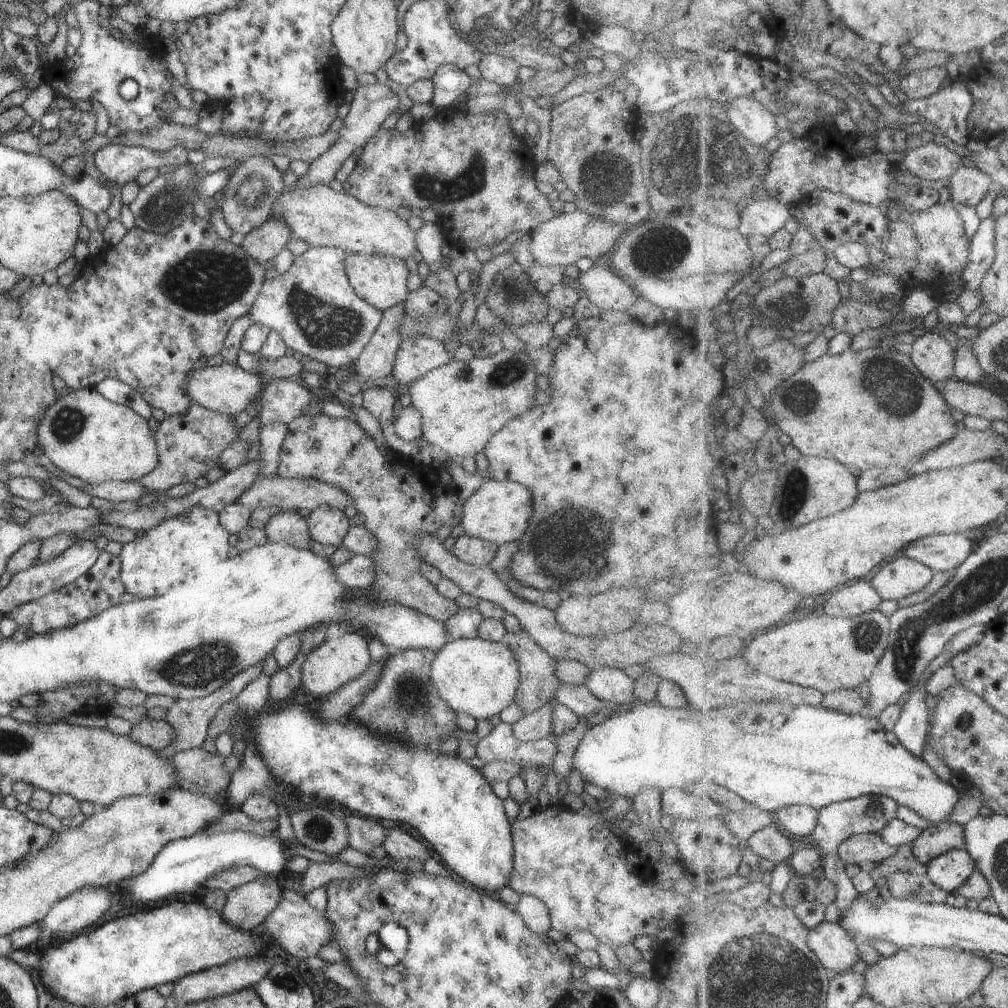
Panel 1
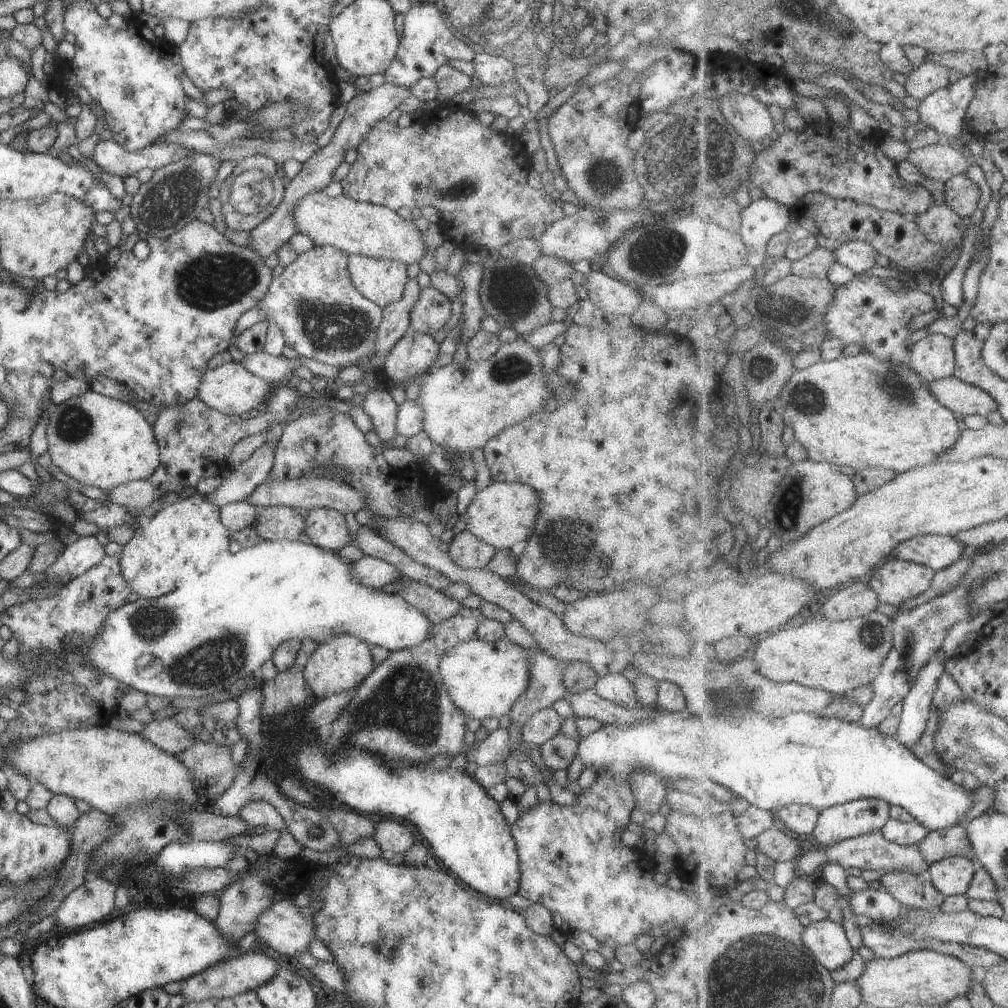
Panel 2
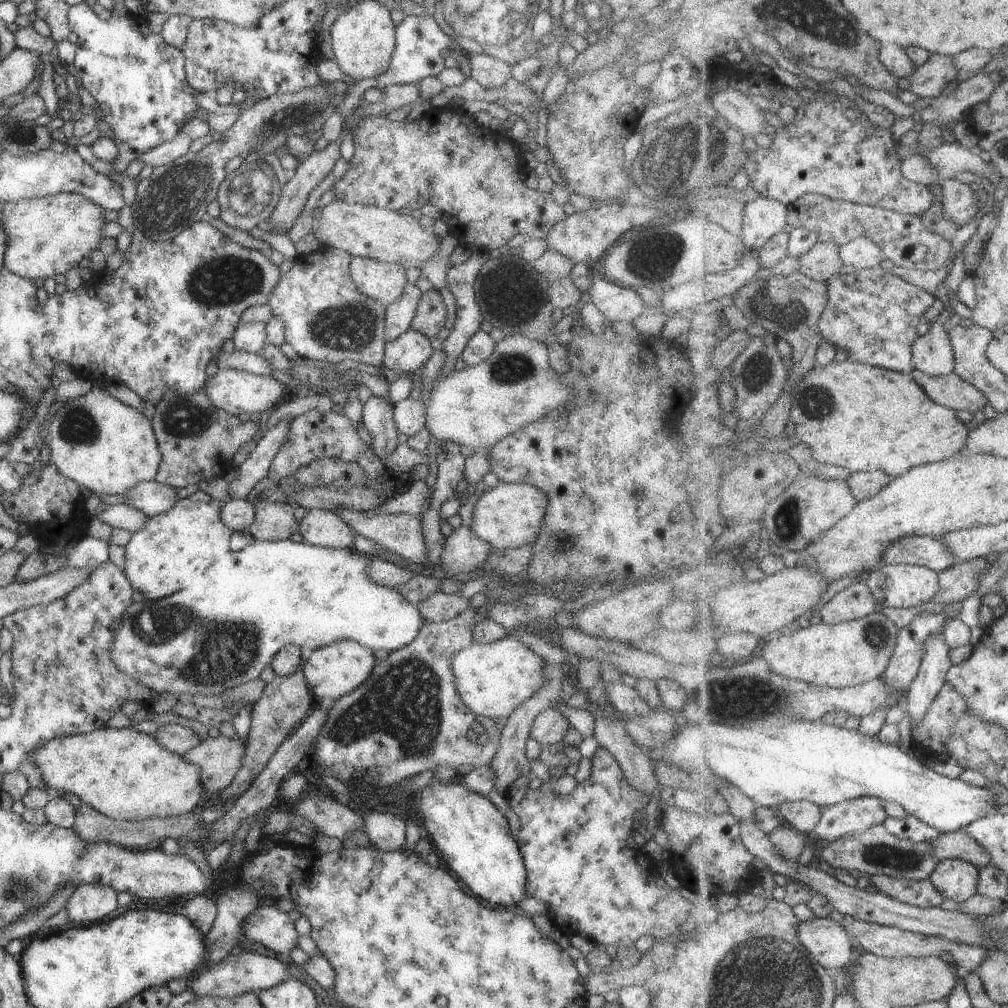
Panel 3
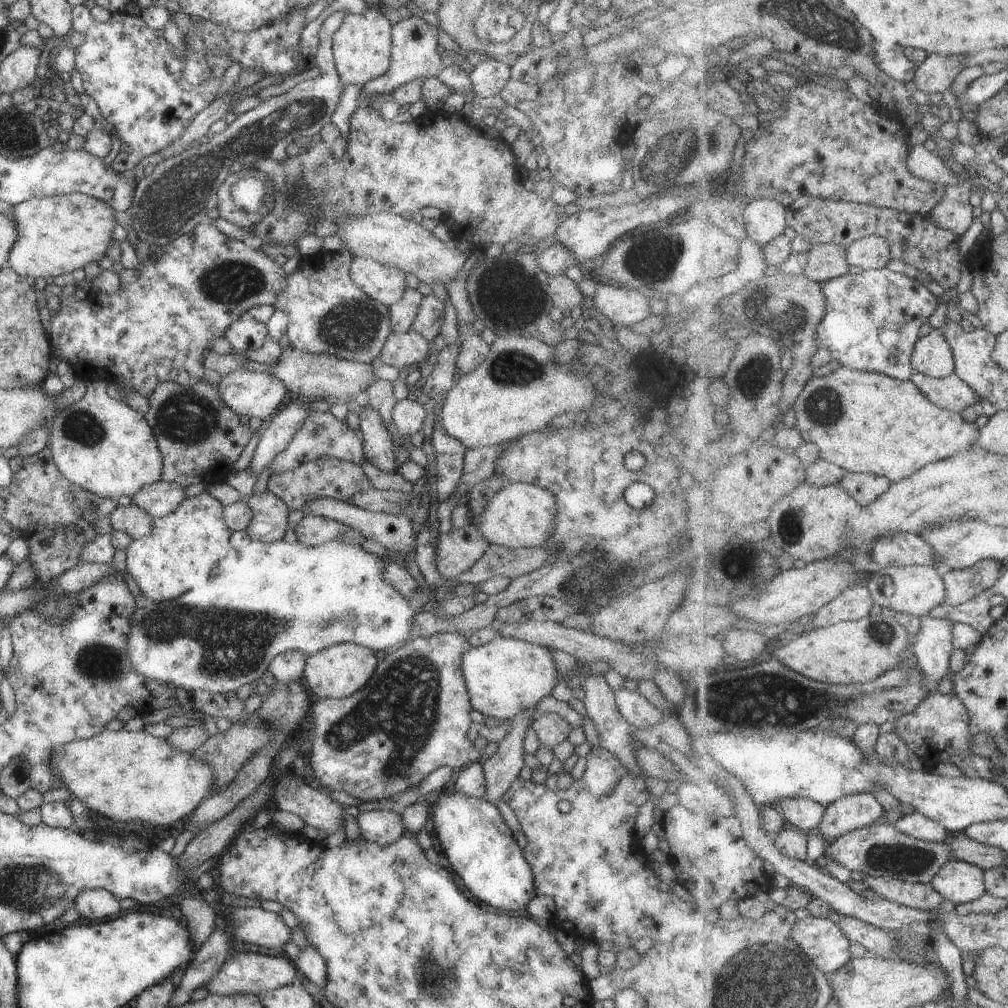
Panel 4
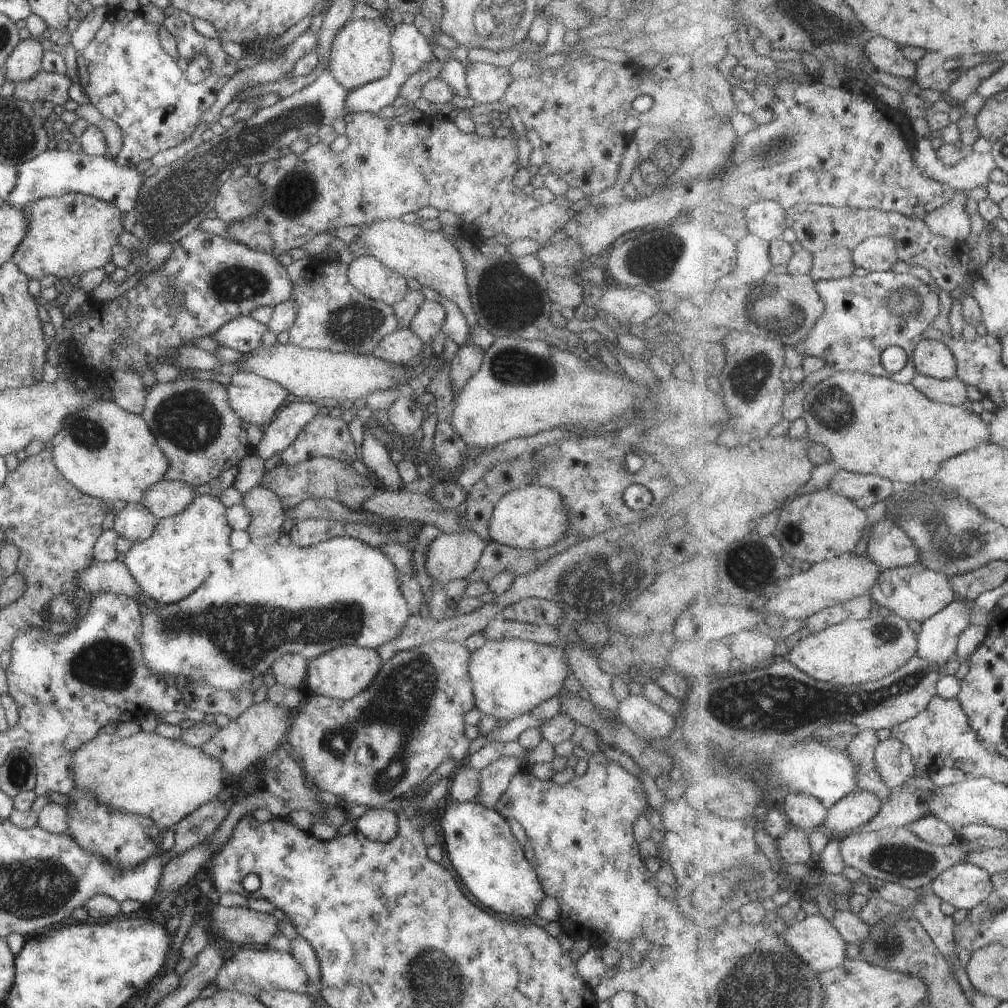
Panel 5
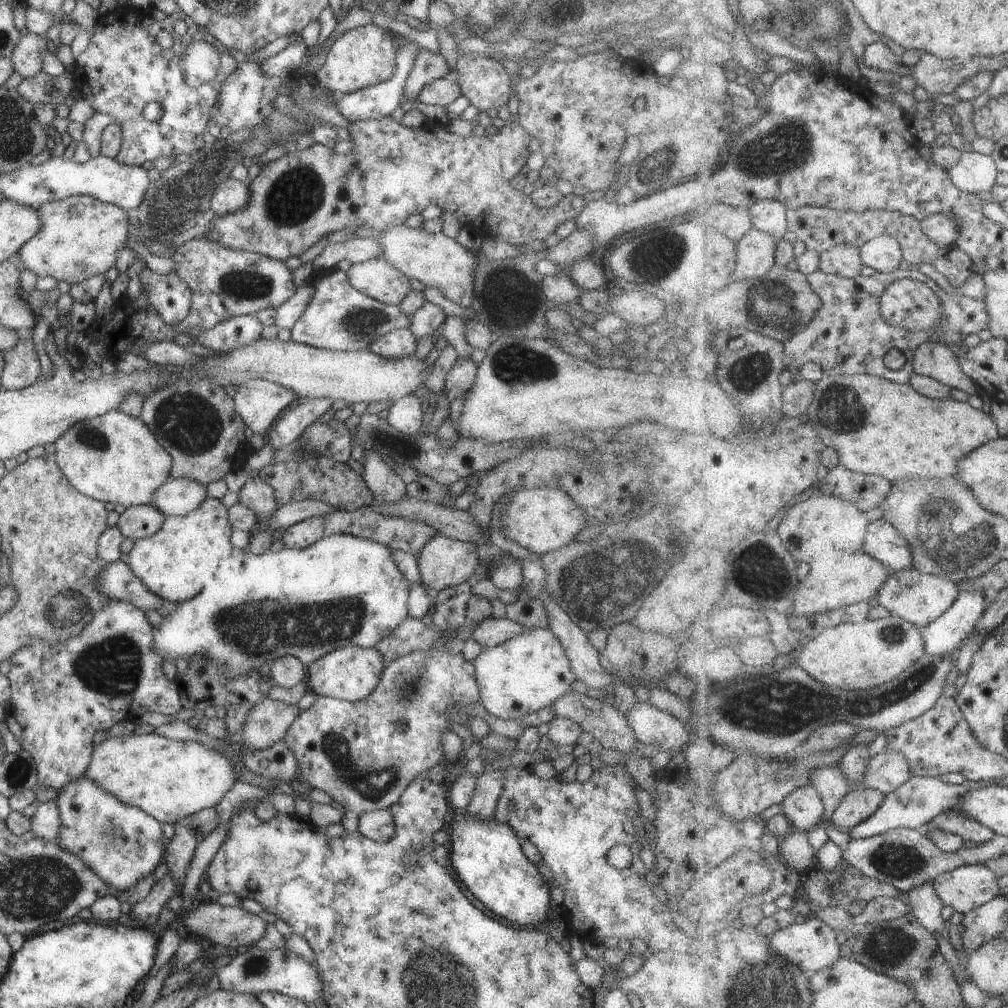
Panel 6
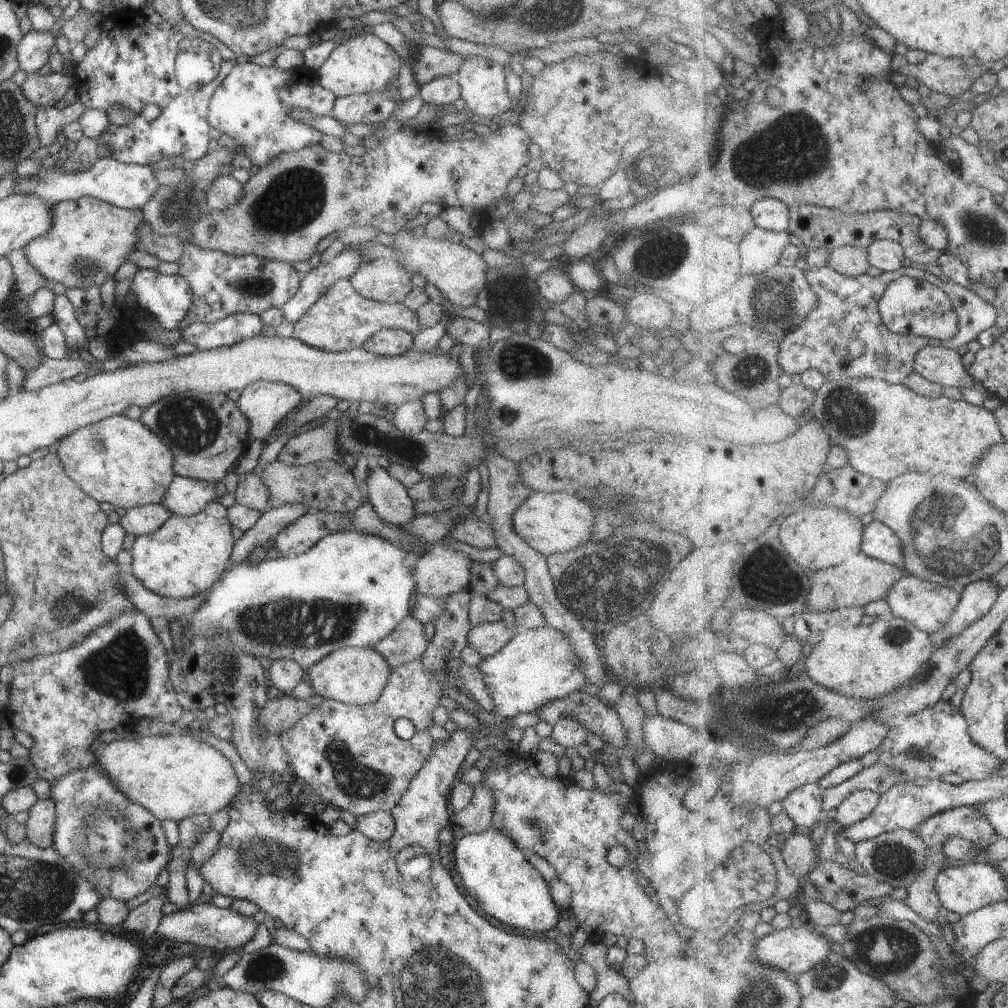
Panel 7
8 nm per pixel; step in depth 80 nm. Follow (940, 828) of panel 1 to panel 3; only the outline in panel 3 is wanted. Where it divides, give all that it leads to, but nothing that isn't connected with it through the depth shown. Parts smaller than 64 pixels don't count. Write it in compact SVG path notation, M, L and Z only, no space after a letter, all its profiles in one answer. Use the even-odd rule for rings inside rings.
M966 829L954 833L941 833L931 844L934 846L934 855L938 862L946 859L961 859L973 863L979 869L992 864L989 851Z

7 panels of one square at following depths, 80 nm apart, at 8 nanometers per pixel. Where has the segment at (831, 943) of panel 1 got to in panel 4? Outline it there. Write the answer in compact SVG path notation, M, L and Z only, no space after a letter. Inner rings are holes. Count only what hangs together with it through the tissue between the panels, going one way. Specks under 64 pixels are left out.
M810 915L799 921L793 927L792 937L825 974L832 974L852 961L849 937L827 917Z

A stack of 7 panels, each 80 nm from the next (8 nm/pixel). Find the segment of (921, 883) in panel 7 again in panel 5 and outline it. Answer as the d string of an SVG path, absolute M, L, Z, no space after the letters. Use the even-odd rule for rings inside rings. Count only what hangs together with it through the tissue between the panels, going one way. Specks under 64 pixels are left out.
M931 888L922 890L922 897L916 904L913 912L925 927L925 930L932 936L933 944L944 954L946 961L957 956L957 946L955 946L956 924L953 918L945 916L941 910L941 901Z

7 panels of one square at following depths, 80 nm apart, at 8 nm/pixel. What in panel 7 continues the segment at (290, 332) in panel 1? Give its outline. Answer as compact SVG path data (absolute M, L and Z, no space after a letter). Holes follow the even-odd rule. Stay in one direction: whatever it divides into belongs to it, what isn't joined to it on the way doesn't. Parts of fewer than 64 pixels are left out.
M345 279L334 282L293 325L291 339L334 353L361 347L368 336L381 329L401 329L413 335L420 330L416 311L403 303L382 303L362 297Z

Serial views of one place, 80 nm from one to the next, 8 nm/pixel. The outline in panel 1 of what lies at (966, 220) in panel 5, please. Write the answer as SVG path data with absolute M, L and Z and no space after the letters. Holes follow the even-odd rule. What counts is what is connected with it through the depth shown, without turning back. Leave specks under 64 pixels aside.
M963 165L949 179L950 195L954 203L977 206L995 184L991 177L977 167Z

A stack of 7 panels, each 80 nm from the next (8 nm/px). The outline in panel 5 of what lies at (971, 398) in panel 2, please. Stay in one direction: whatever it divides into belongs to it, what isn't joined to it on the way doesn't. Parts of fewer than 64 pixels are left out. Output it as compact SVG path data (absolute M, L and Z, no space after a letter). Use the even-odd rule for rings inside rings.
M916 373L913 386L925 393L930 399L941 404L961 405L969 398L969 388L960 378L953 380L941 380L929 375Z

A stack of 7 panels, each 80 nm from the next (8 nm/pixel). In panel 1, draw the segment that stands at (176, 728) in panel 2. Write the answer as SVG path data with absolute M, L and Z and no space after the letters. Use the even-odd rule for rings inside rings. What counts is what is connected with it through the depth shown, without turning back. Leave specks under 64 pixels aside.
M146 718L132 726L128 737L154 751L160 751L174 741L176 732L165 719Z

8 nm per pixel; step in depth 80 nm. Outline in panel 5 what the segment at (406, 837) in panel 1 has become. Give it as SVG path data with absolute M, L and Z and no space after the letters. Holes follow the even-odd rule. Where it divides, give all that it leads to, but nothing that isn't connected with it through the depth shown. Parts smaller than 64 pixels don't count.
M382 808L367 809L356 820L355 830L370 841L387 842L397 832L395 813Z

